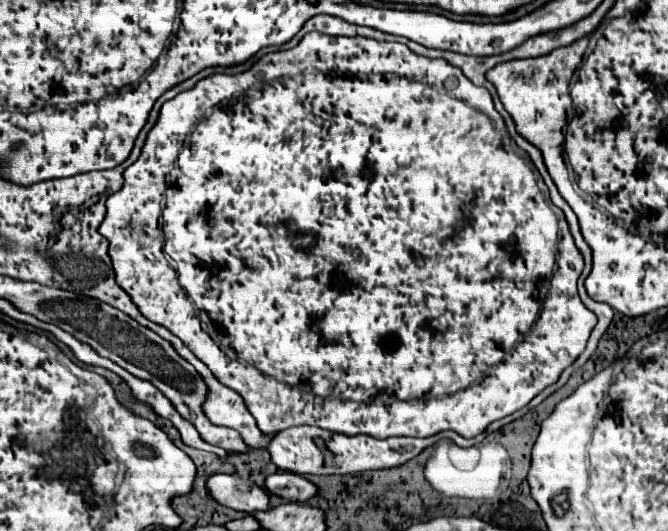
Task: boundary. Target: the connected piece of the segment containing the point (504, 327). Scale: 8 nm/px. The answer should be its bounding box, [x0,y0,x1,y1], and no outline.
[98,33,598,439]

